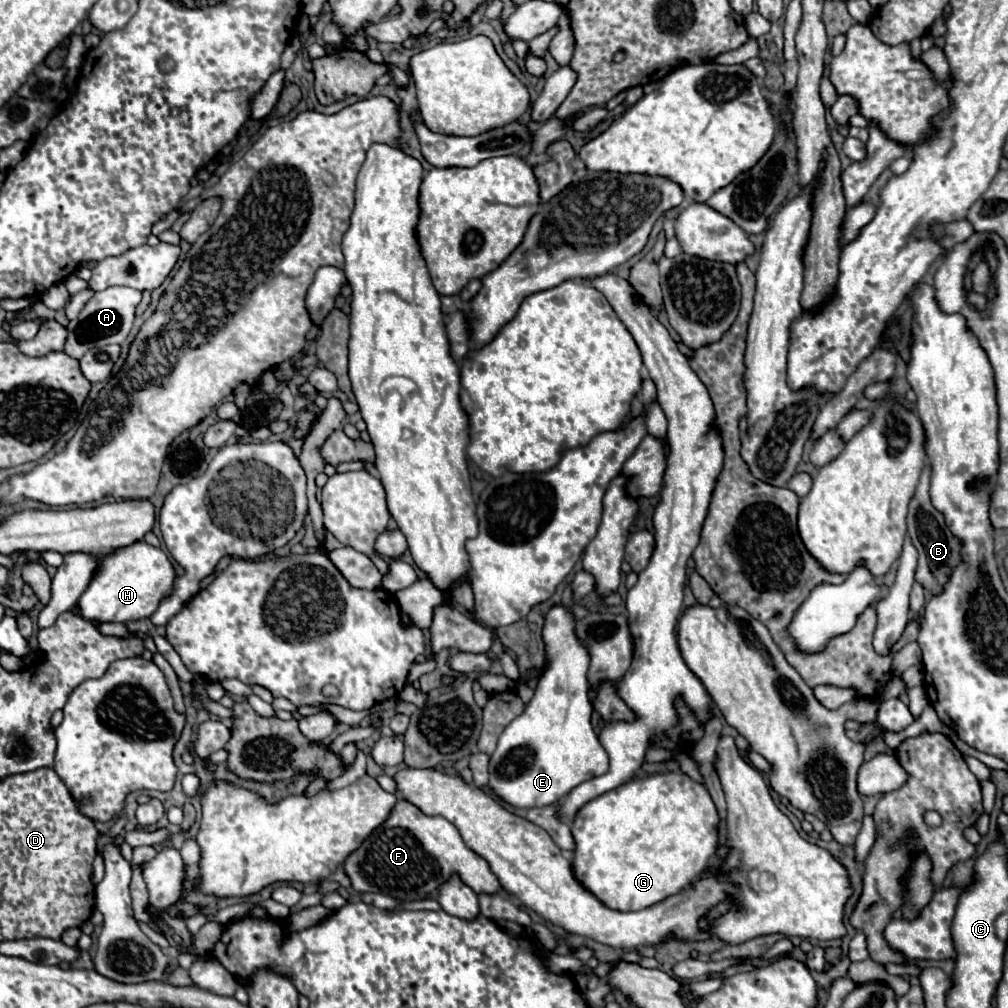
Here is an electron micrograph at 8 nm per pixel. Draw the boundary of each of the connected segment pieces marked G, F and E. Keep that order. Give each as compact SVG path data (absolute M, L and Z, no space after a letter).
M656 773L656 775L648 775L646 779L632 779L630 783L624 783L592 801L588 801L578 813L576 819L572 821L572 835L576 841L576 849L574 849L574 873L576 879L590 891L594 893L604 905L608 905L610 909L618 909L618 911L638 911L638 909L646 909L648 905L654 905L656 901L662 901L664 897L670 897L672 893L680 893L680 889L684 889L684 885L690 885L708 865L710 857L716 853L718 849L718 825L720 825L720 817L716 811L716 805L708 793L708 789L702 783L696 783L694 779L690 779L686 773Z
M406 799L396 801L388 819L370 833L370 837L362 843L360 849L350 853L344 869L352 881L352 887L358 893L384 893L384 895L402 897L408 901L418 901L418 899L426 899L426 897L436 899L438 885L444 883L452 873L458 873L460 879L468 887L472 887L474 893L496 893L502 889L496 875L490 871L488 863L464 845L458 829L450 821L446 821L444 817L424 815L416 805L412 805Z
M552 607L546 615L544 625L544 643L546 643L546 661L548 669L544 671L544 677L540 677L536 685L536 693L532 701L526 705L524 713L518 715L500 735L496 751L490 755L488 763L488 787L498 795L502 801L506 801L512 807L546 807L554 805L558 799L568 795L576 785L580 785L586 779L592 779L600 773L608 771L608 755L604 753L604 747L600 745L590 717L592 717L592 705L588 701L588 653L584 653L584 645L572 637L572 625L576 625L576 619L568 613L566 607Z

